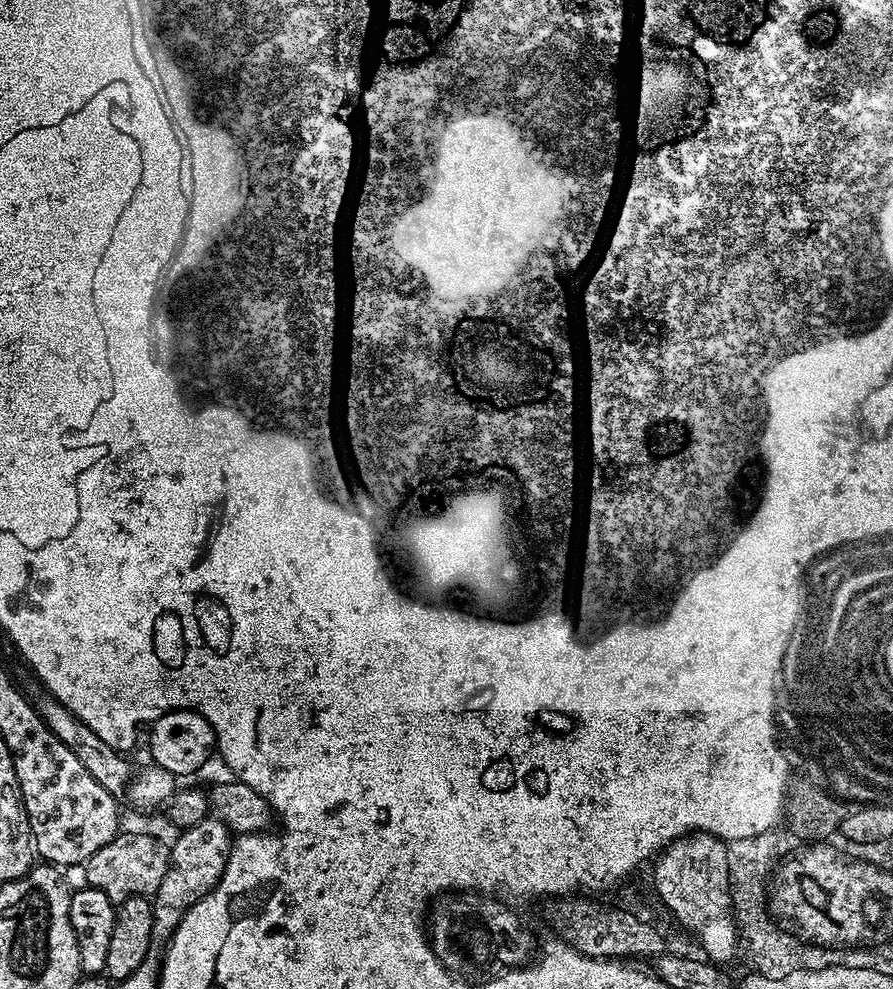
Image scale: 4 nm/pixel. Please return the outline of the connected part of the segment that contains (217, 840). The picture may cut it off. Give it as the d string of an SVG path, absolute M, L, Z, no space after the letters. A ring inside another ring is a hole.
M205 818L196 825L183 829L179 835L181 836L170 844L166 878L162 878L154 893L152 936L161 942L167 941L174 934L182 918L199 900L205 900L206 894L216 891L216 884L224 876L228 851L234 843L233 833L229 832L221 820L215 818Z

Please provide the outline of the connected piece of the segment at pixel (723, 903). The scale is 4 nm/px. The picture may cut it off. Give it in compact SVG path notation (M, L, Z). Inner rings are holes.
M697 836L693 840L684 840L679 837L673 844L669 844L659 856L655 857L654 865L656 864L656 869L653 870L652 876L656 879L656 892L660 895L660 900L665 904L666 907L672 911L672 916L685 928L688 932L693 932L696 935L696 940L700 943L700 948L705 957L711 960L712 963L718 964L721 966L728 966L728 963L732 960L732 955L735 954L736 948L738 952L738 924L732 914L732 892L730 886L730 869L726 864L726 859L724 855L724 850L719 846L718 841L710 840L706 836Z

